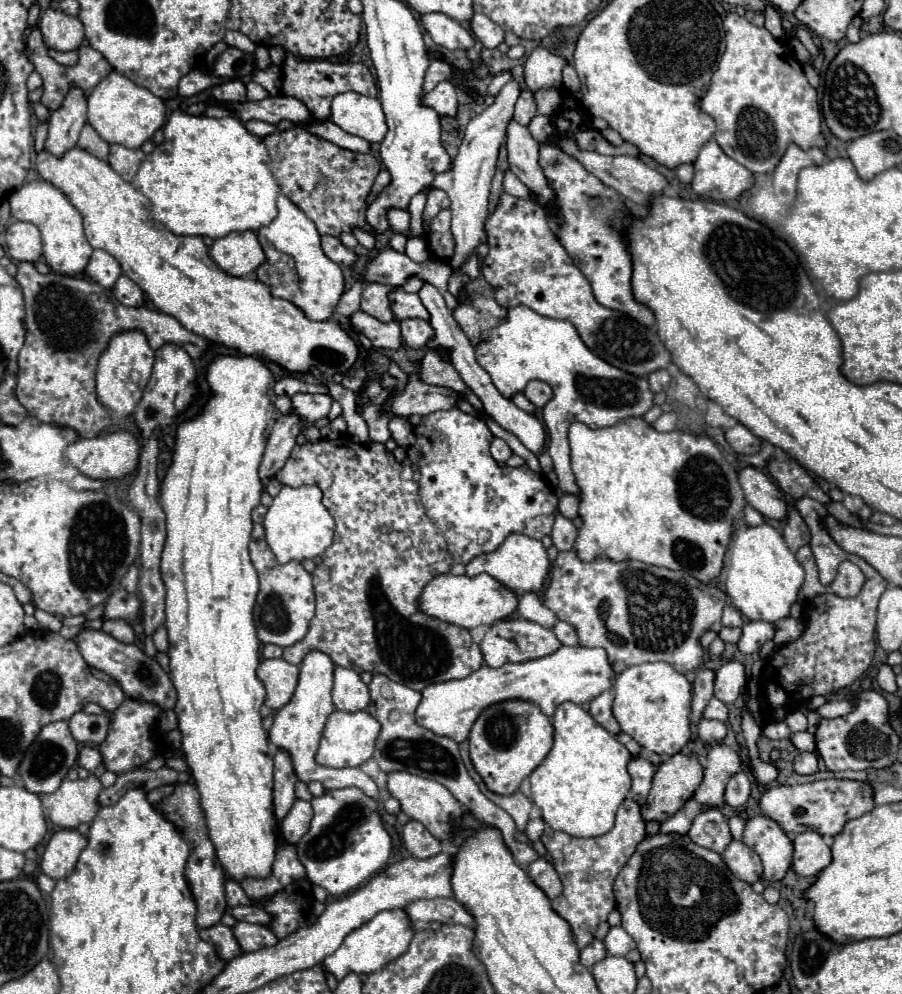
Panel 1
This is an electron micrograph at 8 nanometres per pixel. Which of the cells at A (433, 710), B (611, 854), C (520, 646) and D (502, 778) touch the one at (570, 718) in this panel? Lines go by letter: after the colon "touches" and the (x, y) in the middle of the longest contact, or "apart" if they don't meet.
A: touches (562, 703)
B: touches (590, 837)
C: apart
D: touches (549, 750)

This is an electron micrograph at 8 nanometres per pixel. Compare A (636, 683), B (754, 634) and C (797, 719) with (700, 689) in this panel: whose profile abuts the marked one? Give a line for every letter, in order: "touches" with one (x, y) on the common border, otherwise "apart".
A: touches (691, 704)
B: apart
C: apart

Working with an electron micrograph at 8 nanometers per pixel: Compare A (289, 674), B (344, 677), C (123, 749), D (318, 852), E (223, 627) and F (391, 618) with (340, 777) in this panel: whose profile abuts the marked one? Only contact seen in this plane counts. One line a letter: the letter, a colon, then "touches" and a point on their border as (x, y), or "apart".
A: touches (293, 690)
B: touches (332, 687)
C: apart
D: touches (355, 787)
E: touches (269, 740)
F: touches (319, 651)

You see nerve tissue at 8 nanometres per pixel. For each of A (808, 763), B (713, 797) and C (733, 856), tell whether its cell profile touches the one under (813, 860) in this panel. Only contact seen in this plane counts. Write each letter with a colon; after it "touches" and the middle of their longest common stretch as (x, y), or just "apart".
A: apart
B: apart
C: apart

